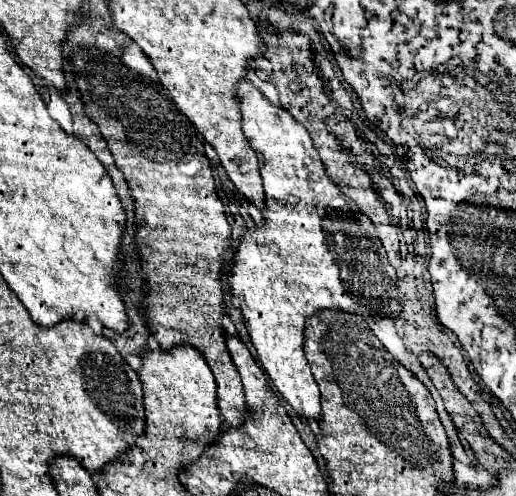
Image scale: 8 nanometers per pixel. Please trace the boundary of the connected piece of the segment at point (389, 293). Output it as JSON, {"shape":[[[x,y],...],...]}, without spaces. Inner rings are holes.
{"shape":[[[242,78],[242,82],[238,82],[236,86],[236,96],[238,96],[238,102],[240,102],[240,114],[242,114],[242,132],[246,136],[246,140],[250,142],[252,150],[256,152],[258,156],[258,166],[260,166],[260,176],[264,180],[264,194],[266,194],[266,210],[262,212],[262,218],[264,218],[264,226],[254,226],[254,228],[248,228],[244,232],[244,236],[240,236],[240,242],[236,246],[236,252],[234,252],[234,258],[232,258],[232,266],[228,270],[228,284],[230,284],[230,292],[232,296],[236,296],[240,300],[240,310],[242,310],[242,316],[246,320],[246,326],[248,326],[248,334],[250,334],[250,340],[252,340],[252,346],[256,348],[256,354],[258,354],[258,360],[262,364],[262,368],[266,370],[266,374],[272,378],[274,386],[278,388],[278,392],[288,400],[288,404],[302,416],[306,418],[320,418],[320,392],[318,392],[318,384],[314,380],[314,376],[310,374],[310,364],[308,360],[304,358],[304,350],[302,350],[302,342],[304,342],[304,322],[310,314],[314,314],[316,310],[322,310],[322,308],[338,308],[338,310],[344,310],[344,312],[354,312],[354,314],[360,314],[364,320],[378,320],[378,318],[392,318],[394,326],[396,326],[396,332],[398,336],[404,338],[404,342],[408,344],[422,344],[422,346],[428,346],[442,362],[444,366],[448,368],[450,372],[450,358],[458,358],[460,356],[460,348],[456,346],[456,336],[446,330],[444,326],[438,324],[438,318],[434,314],[434,298],[432,298],[432,286],[430,286],[430,276],[428,276],[428,266],[414,266],[414,272],[396,272],[394,276],[394,268],[390,266],[390,262],[386,260],[386,252],[378,240],[378,234],[376,234],[376,226],[372,224],[372,220],[368,216],[364,216],[362,212],[358,212],[356,204],[344,196],[344,192],[326,176],[324,172],[324,166],[320,162],[320,156],[306,132],[306,128],[294,120],[294,116],[284,110],[282,106],[274,106],[258,88],[254,88],[254,84],[246,78]]]}

